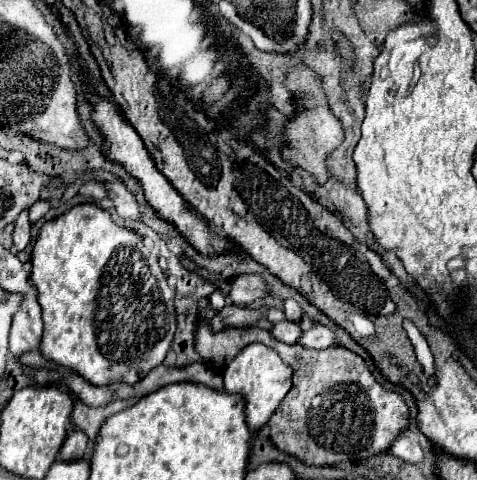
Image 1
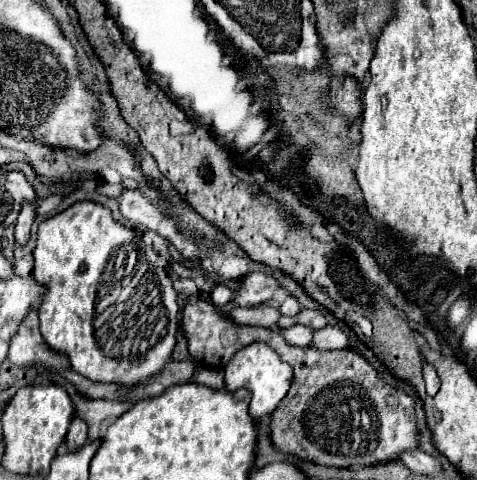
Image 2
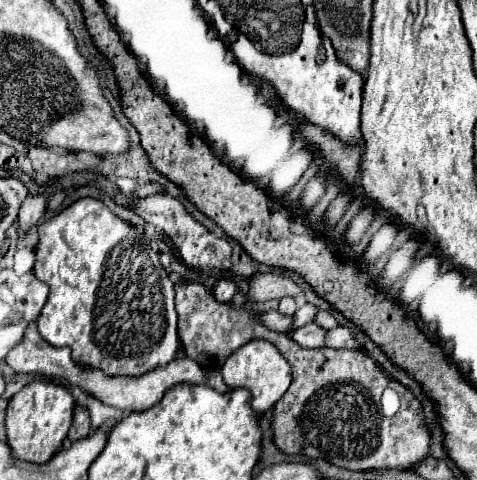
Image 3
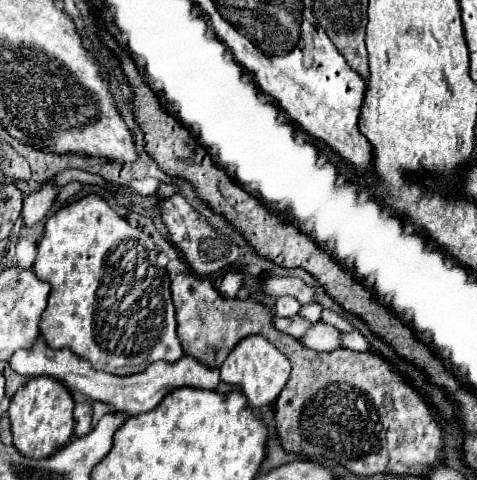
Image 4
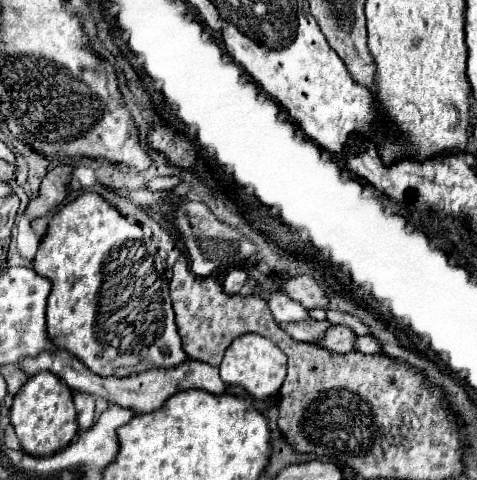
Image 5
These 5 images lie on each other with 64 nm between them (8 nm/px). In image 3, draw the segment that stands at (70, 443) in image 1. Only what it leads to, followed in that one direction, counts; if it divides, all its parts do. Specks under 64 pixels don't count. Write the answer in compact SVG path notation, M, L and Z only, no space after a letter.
M76 406L74 410L74 424L70 428L70 434L68 434L68 440L82 440L86 438L88 434L92 432L92 426L90 426L90 412L84 408L84 406Z

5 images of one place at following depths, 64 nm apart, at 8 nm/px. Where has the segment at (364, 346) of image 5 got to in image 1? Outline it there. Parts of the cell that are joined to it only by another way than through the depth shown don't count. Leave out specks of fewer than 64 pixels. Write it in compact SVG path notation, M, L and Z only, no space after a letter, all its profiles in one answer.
M314 324L304 330L298 344L306 346L306 348L330 348L330 346L338 344L338 338L332 328L322 326L322 324Z

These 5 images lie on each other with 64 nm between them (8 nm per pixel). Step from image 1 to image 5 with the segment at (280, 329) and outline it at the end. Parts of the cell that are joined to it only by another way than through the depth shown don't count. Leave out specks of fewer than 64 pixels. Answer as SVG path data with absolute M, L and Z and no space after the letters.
M332 326L326 332L320 346L328 348L330 352L342 352L342 354L354 352L356 350L356 334L346 326Z

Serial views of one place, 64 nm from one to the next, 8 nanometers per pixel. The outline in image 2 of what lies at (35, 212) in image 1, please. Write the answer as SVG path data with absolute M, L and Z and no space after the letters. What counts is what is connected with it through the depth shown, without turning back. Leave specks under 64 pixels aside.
M52 194L52 196L48 196L48 198L36 200L36 204L38 204L38 214L44 216L44 214L52 212L52 210L60 204L60 200L62 200L62 196L58 196L58 194Z

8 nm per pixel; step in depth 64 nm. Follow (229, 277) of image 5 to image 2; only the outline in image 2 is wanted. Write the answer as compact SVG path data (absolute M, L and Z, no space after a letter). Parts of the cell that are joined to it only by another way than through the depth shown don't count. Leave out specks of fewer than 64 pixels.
M218 284L216 288L214 288L214 292L210 294L210 298L212 298L212 302L216 304L216 306L224 306L224 304L228 304L230 300L232 300L232 290L228 288L228 286L224 286L224 284Z

